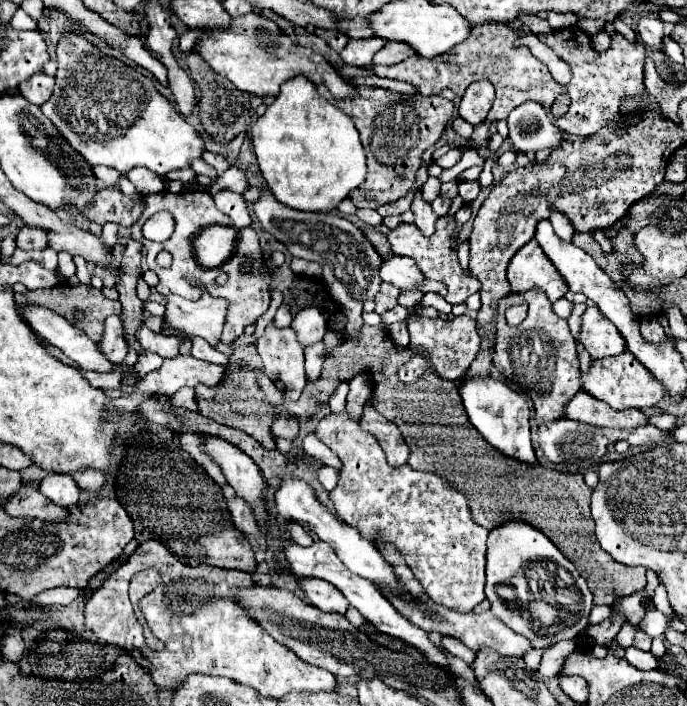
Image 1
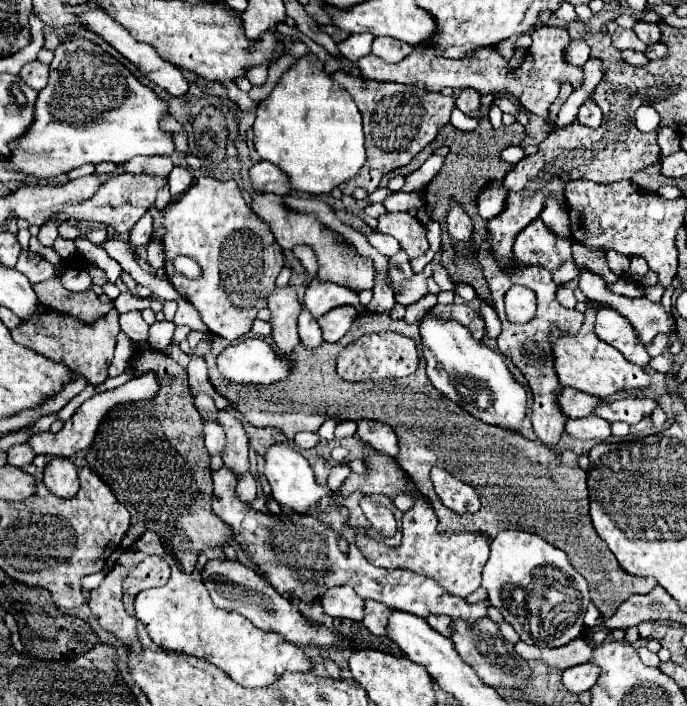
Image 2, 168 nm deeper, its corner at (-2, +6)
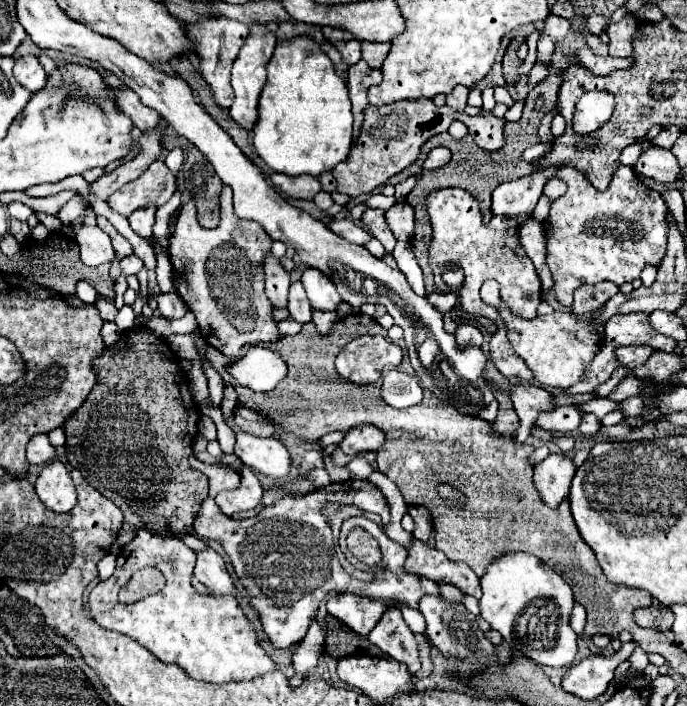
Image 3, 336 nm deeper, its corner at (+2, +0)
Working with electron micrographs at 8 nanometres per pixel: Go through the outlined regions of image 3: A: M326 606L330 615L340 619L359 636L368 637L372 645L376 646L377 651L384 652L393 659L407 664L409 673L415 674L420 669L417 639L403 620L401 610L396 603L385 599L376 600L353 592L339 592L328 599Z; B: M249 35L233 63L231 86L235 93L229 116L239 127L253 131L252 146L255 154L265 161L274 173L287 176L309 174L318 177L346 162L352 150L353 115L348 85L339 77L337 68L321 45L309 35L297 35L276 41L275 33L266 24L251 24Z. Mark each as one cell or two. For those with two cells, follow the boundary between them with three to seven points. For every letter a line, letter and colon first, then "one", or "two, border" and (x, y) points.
A: two, border (395, 606), (391, 607), (378, 619), (378, 622), (368, 636)
B: two, border (276, 41), (272, 55), (265, 65), (265, 82), (258, 98), (258, 119), (253, 130)

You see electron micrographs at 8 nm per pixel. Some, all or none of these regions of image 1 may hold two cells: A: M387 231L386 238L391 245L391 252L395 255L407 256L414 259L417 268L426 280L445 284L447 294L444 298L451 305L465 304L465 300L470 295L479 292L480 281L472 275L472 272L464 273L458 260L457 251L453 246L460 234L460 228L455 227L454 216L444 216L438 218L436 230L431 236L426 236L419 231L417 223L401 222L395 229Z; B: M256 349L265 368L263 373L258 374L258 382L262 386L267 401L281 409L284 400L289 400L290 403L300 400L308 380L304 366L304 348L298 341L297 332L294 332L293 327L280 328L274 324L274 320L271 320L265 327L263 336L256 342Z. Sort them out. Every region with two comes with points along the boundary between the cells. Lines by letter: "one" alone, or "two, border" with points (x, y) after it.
A: one
B: two, border (264, 371), (265, 375), (282, 393), (284, 399)

